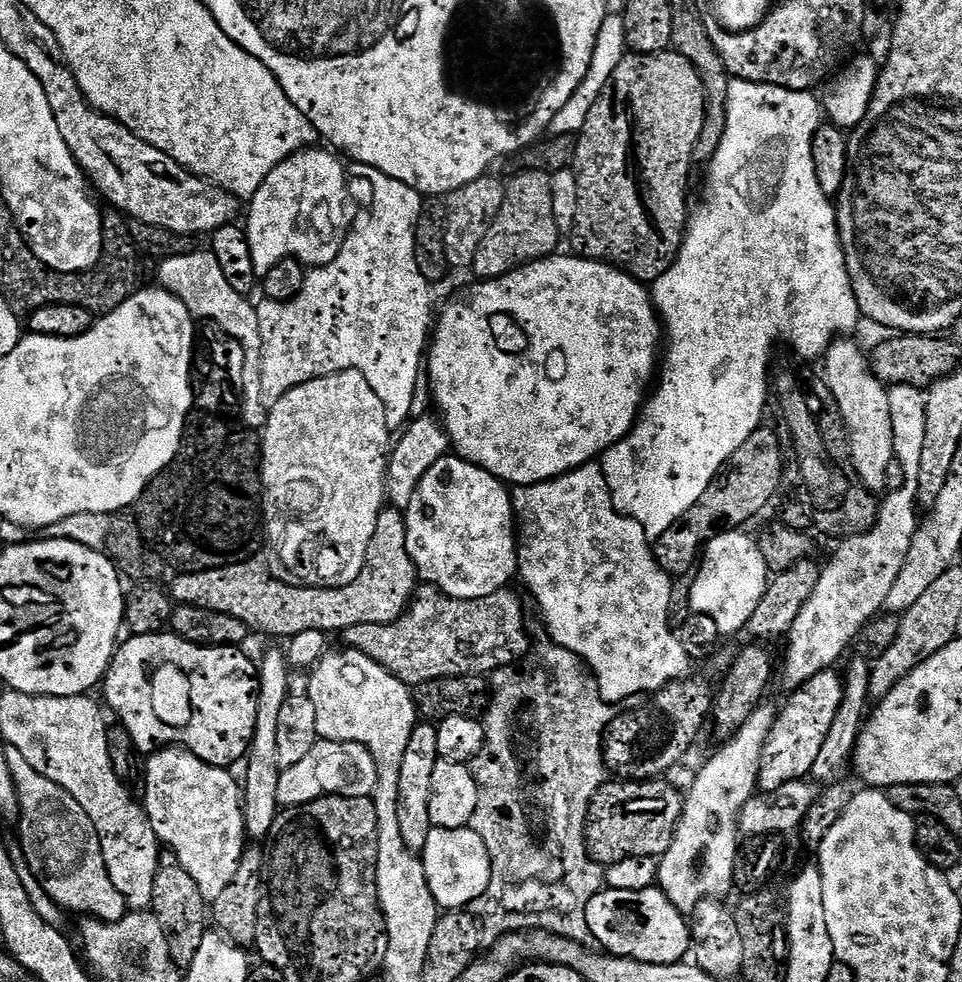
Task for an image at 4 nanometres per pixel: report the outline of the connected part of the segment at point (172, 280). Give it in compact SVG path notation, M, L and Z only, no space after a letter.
M193 250L186 256L169 256L161 259L159 283L190 309L193 317L201 321L213 320L224 332L225 337L235 340L244 349L244 367L242 369L242 413L243 423L249 429L260 430L268 423L269 409L260 401L262 385L260 382L260 327L255 307L247 304L245 297L230 286L226 274L222 274L222 266L211 250Z

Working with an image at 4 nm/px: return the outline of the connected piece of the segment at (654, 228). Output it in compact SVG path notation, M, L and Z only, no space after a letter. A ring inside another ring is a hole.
M665 50L663 52L646 52L643 54L625 54L622 62L614 66L614 74L610 74L610 82L602 90L602 94L590 106L590 114L582 126L582 130L576 136L576 157L572 160L572 168L576 174L578 186L578 210L574 218L574 226L570 233L572 239L571 251L577 256L583 256L586 260L599 260L602 264L611 264L613 268L633 276L641 282L651 282L666 274L670 266L676 260L680 247L684 241L684 233L688 226L690 215L690 200L688 204L688 175L694 169L694 146L698 142L698 134L702 134L702 122L704 121L704 87L702 80L698 78L696 67L682 54Z

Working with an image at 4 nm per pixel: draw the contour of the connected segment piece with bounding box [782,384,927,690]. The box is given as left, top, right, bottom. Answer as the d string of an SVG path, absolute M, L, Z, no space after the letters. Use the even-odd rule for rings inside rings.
M908 384L893 385L887 393L894 432L894 458L906 480L898 490L890 490L883 497L885 500L879 503L872 527L867 532L845 537L828 564L823 565L814 592L786 635L788 646L782 672L788 690L802 687L814 674L833 669L862 629L885 609L886 598L917 532L917 478L926 432L926 394L923 389Z

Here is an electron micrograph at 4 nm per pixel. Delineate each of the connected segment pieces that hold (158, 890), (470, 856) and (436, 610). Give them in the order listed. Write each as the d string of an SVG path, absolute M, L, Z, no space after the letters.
M171 854L160 857L160 865L154 874L154 894L151 911L160 919L164 933L168 936L168 945L172 961L178 966L187 966L194 962L194 954L198 954L198 946L202 946L202 938L206 931L206 901L198 890L198 882L186 874L186 870Z
M471 826L466 828L434 828L426 838L426 846L422 853L426 882L430 886L430 894L436 899L436 907L440 910L464 910L484 899L492 877L492 859L486 850L486 842Z
M424 582L417 587L414 593L414 599L404 615L399 616L394 622L389 624L367 624L366 626L354 626L348 629L346 633L347 647L355 648L357 652L369 656L374 662L378 662L390 674L397 676L403 684L415 686L422 682L430 682L438 678L446 678L447 676L484 676L497 672L500 668L505 668L508 664L515 664L517 660L521 660L523 656L527 656L530 651L528 645L528 632L524 629L524 608L520 605L518 597L512 593L512 590L495 592L494 594L486 594L486 598L478 598L477 600L459 600L453 596L448 596L445 592L441 592L439 588Z

